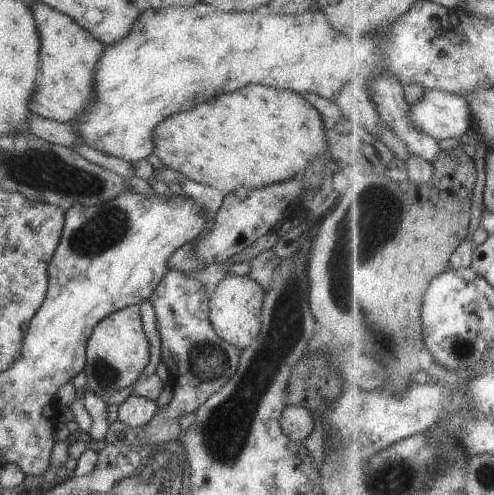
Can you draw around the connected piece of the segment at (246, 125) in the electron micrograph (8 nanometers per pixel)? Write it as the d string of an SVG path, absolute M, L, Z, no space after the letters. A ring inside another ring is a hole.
M248 84L248 86L244 86L242 90L236 90L236 92L230 92L230 94L216 96L216 98L208 100L208 102L198 103L194 108L177 112L176 114L165 118L160 124L157 124L157 127L153 130L153 145L153 154L160 158L164 167L176 170L176 172L184 174L186 178L189 178L194 182L218 189L225 195L235 191L238 187L262 188L269 184L285 181L286 179L293 177L296 173L304 172L307 162L311 161L316 155L324 156L324 158L326 158L326 152L330 152L330 146L328 146L328 139L326 138L323 122L320 120L320 114L316 112L316 108L314 108L306 98L302 98L300 94L288 92L288 90L278 90L278 88L270 88L270 86L254 86L254 84Z

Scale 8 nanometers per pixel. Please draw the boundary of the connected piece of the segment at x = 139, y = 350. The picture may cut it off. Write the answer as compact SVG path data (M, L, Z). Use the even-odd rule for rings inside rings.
M140 305L125 306L103 318L89 336L86 354L83 371L87 386L97 396L102 398L105 394L114 394L130 386L146 368L151 357L149 338L142 329Z

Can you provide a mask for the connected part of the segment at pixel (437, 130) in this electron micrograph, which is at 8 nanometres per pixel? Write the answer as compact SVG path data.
M427 91L417 104L411 106L411 119L416 126L426 134L436 138L436 140L461 138L464 134L472 134L473 116L471 115L471 100L464 94Z

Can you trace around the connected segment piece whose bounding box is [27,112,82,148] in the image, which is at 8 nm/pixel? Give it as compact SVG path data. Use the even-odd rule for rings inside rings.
M30 112L27 116L27 130L40 140L45 140L53 145L71 148L71 146L82 144L75 133L75 128L70 123L45 119L36 113Z

